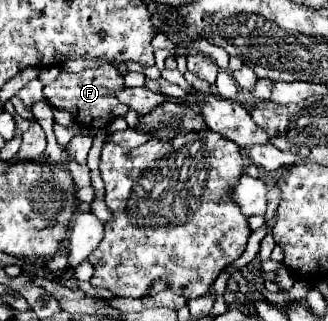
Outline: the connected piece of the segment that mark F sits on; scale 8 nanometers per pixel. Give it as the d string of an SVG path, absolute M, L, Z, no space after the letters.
M103 65L99 69L87 69L81 73L59 73L59 77L51 85L47 85L43 93L53 107L67 109L83 127L95 129L105 127L111 119L125 115L127 107L113 97L119 87L123 87L121 73L113 65Z

